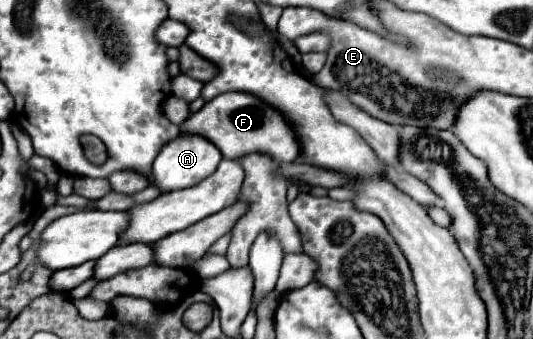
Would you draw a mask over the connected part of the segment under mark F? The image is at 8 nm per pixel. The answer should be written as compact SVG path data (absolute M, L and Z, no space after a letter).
M225 93L205 103L181 123L181 133L209 139L225 159L241 159L249 153L267 153L277 163L293 163L299 157L299 143L287 121L269 105L247 93Z

